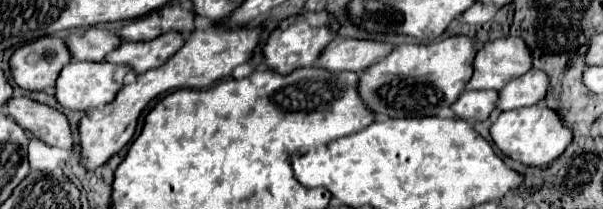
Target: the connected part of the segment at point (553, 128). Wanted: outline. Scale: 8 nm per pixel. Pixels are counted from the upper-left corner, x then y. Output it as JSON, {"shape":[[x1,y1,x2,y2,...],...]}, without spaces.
{"shape":[[531,105,523,109,503,111,491,125,491,137,495,145,511,159,517,159,525,165,547,165,549,161,557,159,565,147,569,147,573,141,573,129,561,123,561,115,557,115,557,111,545,105]]}

